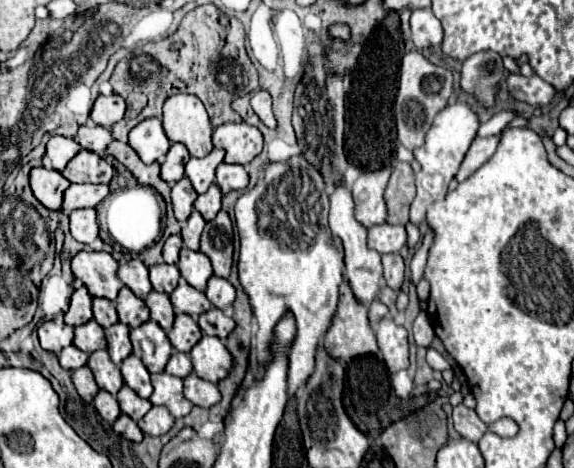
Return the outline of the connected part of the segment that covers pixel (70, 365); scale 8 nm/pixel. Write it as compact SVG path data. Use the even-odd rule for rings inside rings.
M69 345L65 347L61 353L59 353L59 363L63 369L67 371L75 371L79 367L83 367L87 363L89 355L85 355L81 349L77 349L75 345Z

